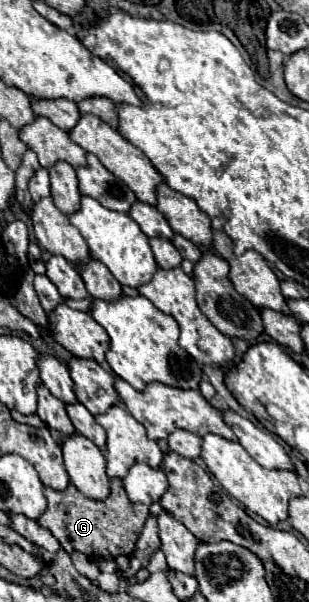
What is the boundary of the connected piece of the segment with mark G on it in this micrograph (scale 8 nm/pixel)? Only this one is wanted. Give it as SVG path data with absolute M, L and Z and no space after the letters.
M118 477L110 479L110 495L104 501L94 501L82 495L72 483L68 483L64 491L44 487L44 495L48 499L48 507L40 515L38 523L58 539L66 553L78 551L90 559L116 559L118 555L130 557L150 513L150 505L130 503L126 489L122 487L122 479Z

